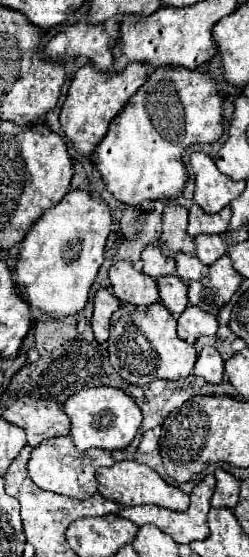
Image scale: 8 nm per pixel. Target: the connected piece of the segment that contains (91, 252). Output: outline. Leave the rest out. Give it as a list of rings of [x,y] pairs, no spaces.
[[[82,190],[68,192],[62,202],[42,214],[18,246],[16,286],[24,300],[50,320],[80,314],[88,302],[88,292],[96,280],[98,268],[104,262],[110,224],[112,216],[108,206]]]

